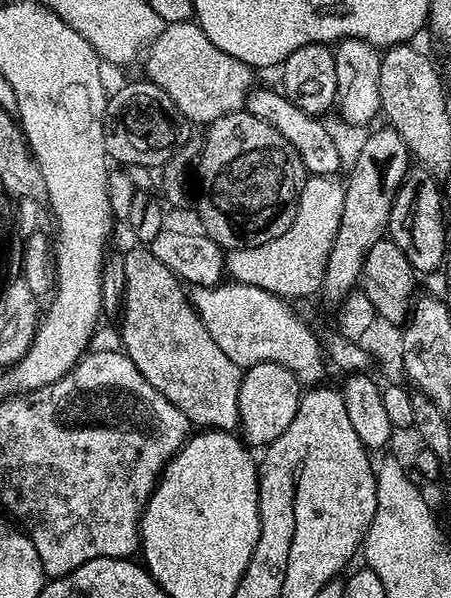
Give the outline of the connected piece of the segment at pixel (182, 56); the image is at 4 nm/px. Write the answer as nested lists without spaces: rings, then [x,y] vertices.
[[[194,20],[169,23],[145,51],[144,62],[145,58],[145,77],[172,96],[190,124],[209,124],[218,118],[239,113],[255,85],[252,67],[228,56],[228,52],[220,52],[220,48],[216,48],[216,44],[204,36]]]

